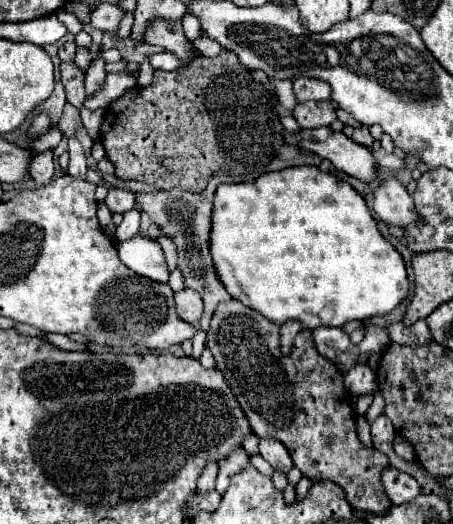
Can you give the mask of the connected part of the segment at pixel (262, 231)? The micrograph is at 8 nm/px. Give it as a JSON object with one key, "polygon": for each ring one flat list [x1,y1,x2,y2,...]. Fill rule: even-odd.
{"polygon":[[289,167,283,171,273,171,265,173,259,179,251,183,223,183,217,187,215,193,215,209,213,209,213,231,211,231,211,253,215,261,215,269,219,273,219,279,223,281,225,289,231,293,233,299,239,299,251,309,257,309,267,317,269,321,281,325,287,319,297,319,305,329,317,329,321,325,325,327,343,327,349,321,363,321,371,319,375,315,387,315,391,313,397,305,403,303,403,299,409,293,409,279,405,271,405,261,401,253,379,233,377,221,373,219,367,201,345,181,339,181,331,173,323,173,317,167]]}

